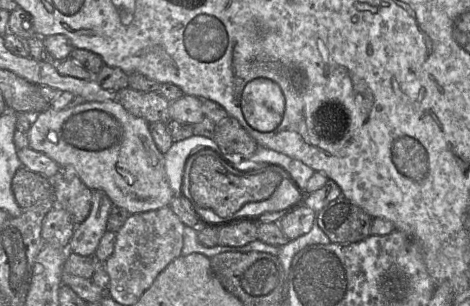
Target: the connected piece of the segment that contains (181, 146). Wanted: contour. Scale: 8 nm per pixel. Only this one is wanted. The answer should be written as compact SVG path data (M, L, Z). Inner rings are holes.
M193 135L174 142L165 153L165 170L169 185L176 197L182 197L182 184L185 164L188 157L197 147L209 147L216 153L222 153L219 146L211 138Z

